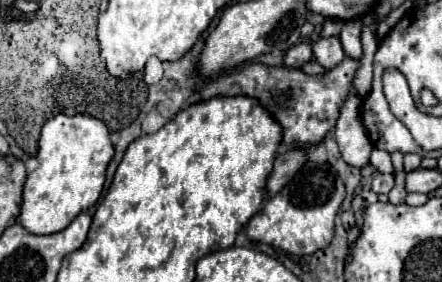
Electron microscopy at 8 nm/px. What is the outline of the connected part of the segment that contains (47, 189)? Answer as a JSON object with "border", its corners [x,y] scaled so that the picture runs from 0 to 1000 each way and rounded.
{"border":[[[145,401],[109,422],[86,493],[86,550],[81,550],[86,592],[72,613],[63,613],[54,649],[54,713],[50,713],[50,748],[41,762],[41,791],[77,833],[118,833],[154,805],[176,755],[195,748],[222,713],[235,663],[240,592],[253,550],[258,550],[258,514],[249,500],[249,465],[235,429],[204,408],[154,415]]]}

